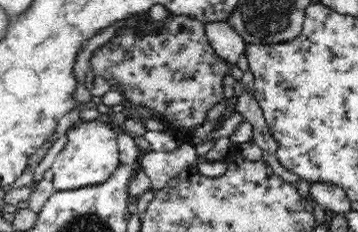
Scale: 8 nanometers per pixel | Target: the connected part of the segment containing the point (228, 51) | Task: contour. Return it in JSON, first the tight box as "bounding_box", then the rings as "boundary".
{"bounding_box":[205,22,247,64],"boundary":[[[207,22],[205,32],[209,32],[209,43],[213,51],[229,64],[239,64],[247,43],[228,22]]]}

